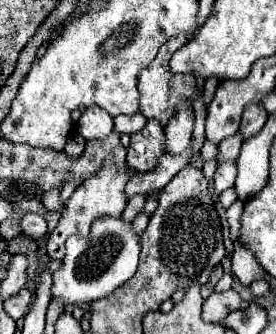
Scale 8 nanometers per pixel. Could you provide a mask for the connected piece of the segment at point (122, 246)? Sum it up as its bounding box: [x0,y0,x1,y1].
[52,216,140,304]

